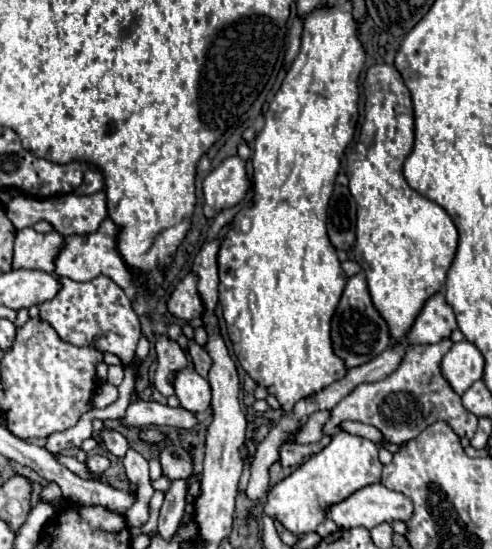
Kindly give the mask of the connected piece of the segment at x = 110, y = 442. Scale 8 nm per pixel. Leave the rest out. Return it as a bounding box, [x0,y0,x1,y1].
[99,428,129,458]

